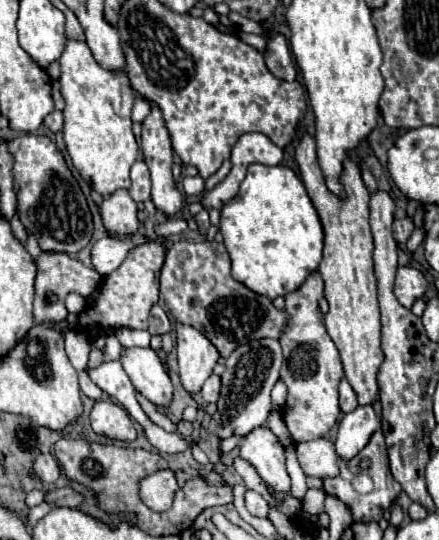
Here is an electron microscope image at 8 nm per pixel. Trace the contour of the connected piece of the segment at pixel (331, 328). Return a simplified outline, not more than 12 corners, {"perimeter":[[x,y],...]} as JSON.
{"perimeter":[[316,142],[296,146],[324,228],[326,330],[360,404],[378,394],[380,312],[368,198],[342,164],[326,186]]}

